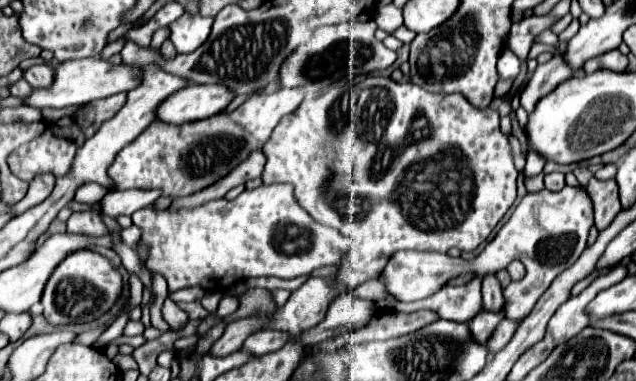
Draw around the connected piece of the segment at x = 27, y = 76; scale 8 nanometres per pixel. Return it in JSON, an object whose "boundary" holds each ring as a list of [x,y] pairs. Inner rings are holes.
{"boundary":[[[33,65],[23,73],[23,79],[31,87],[49,87],[53,83],[53,69],[49,65]]]}

